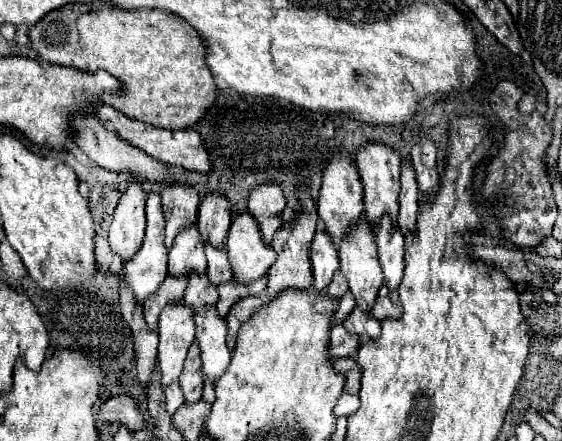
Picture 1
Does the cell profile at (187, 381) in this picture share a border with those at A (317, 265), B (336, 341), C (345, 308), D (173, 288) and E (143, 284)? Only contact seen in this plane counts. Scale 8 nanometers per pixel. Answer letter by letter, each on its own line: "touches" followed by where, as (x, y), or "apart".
A: apart
B: apart
C: apart
D: apart
E: apart

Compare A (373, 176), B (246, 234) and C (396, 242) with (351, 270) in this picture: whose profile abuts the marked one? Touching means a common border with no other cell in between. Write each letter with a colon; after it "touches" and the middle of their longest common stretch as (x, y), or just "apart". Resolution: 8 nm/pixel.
A: touches (368, 223)
B: apart
C: touches (377, 256)

